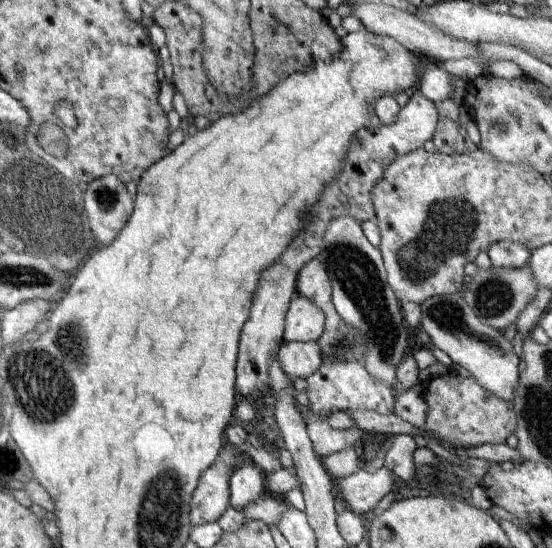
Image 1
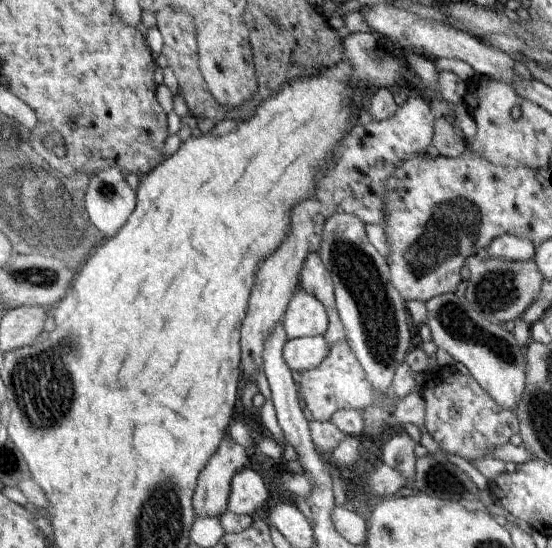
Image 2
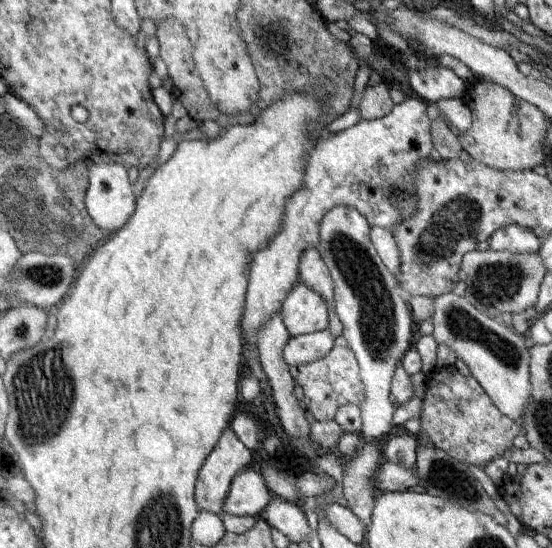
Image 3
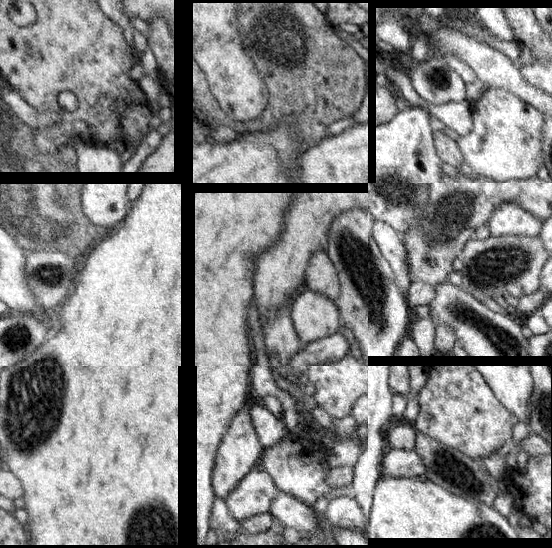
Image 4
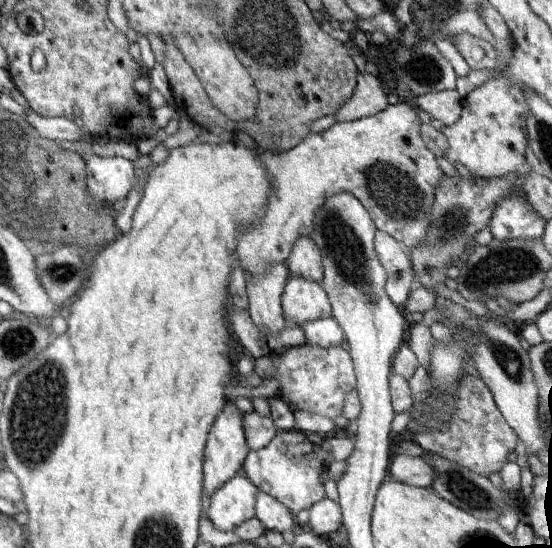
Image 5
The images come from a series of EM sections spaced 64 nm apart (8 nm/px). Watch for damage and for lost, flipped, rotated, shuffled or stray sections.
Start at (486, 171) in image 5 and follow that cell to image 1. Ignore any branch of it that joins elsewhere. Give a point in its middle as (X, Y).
(530, 139)

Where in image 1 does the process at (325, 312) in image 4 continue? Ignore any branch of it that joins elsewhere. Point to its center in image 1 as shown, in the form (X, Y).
(304, 322)

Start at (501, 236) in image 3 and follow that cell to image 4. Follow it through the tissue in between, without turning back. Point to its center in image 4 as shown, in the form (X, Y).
(509, 218)

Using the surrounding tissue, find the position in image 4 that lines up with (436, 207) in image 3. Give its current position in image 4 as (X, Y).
(435, 197)

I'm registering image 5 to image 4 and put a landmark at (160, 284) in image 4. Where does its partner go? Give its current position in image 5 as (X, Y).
(163, 283)

